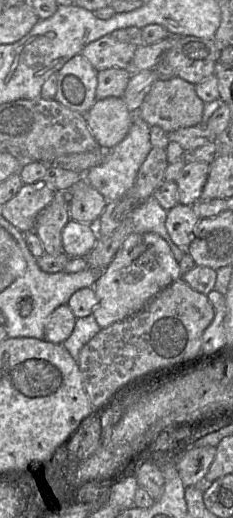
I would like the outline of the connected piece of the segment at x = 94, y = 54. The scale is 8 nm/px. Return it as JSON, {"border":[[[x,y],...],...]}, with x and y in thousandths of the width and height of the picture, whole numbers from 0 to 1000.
{"border":[[[468,66],[382,83],[348,104],[416,137],[485,129],[545,133],[588,91],[515,81]]]}

